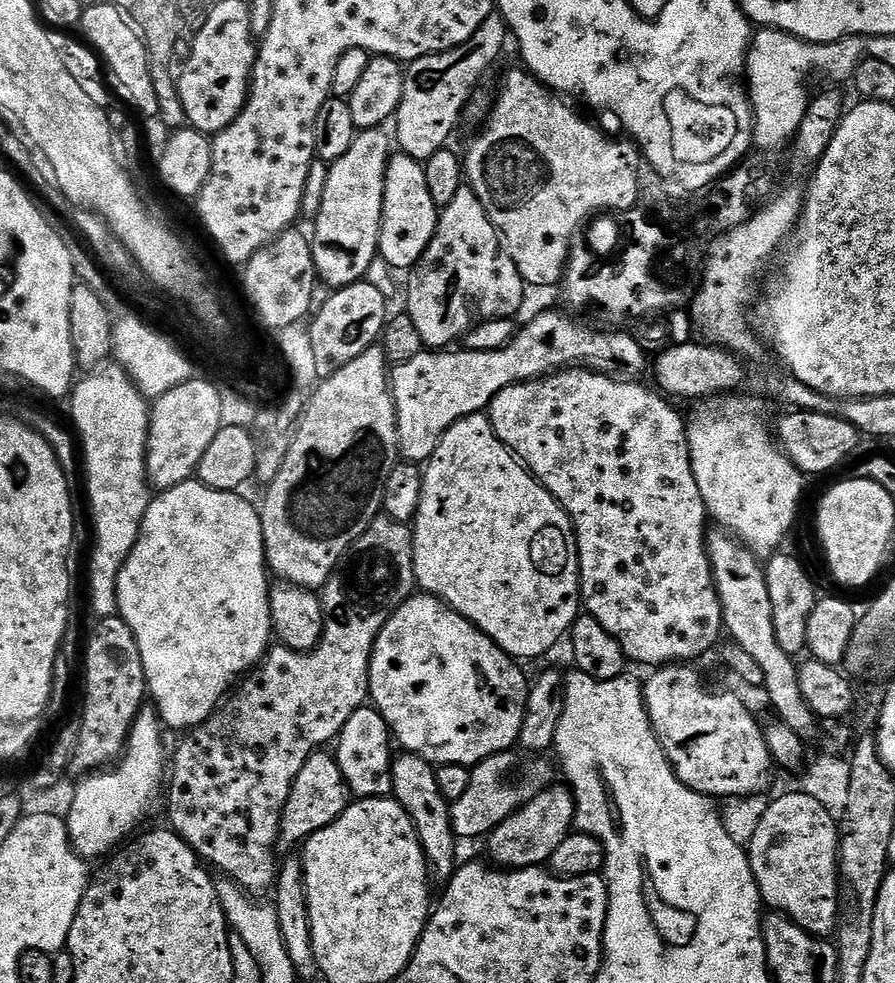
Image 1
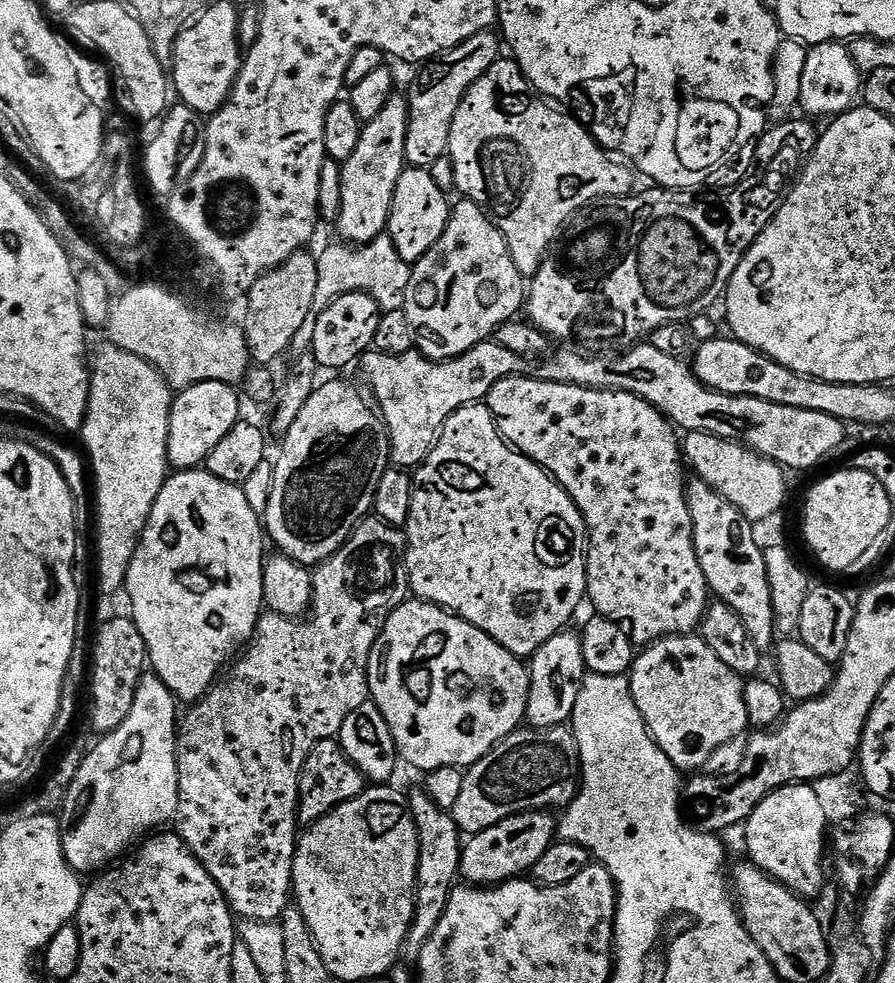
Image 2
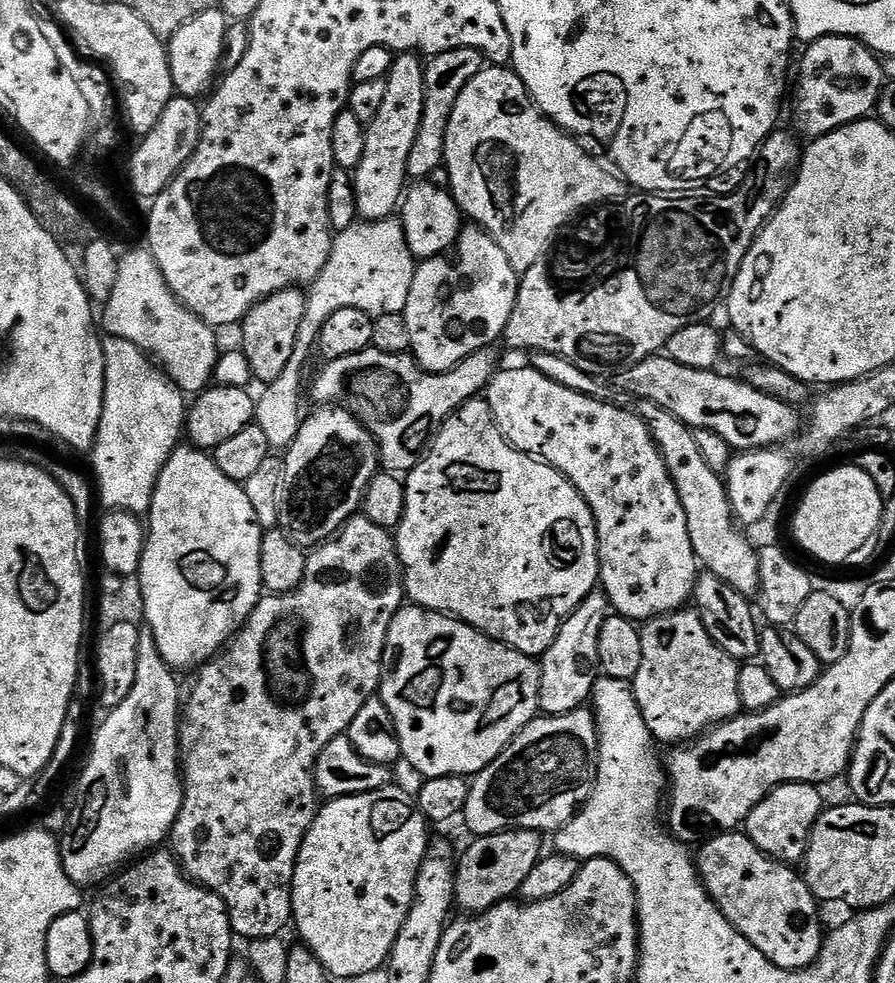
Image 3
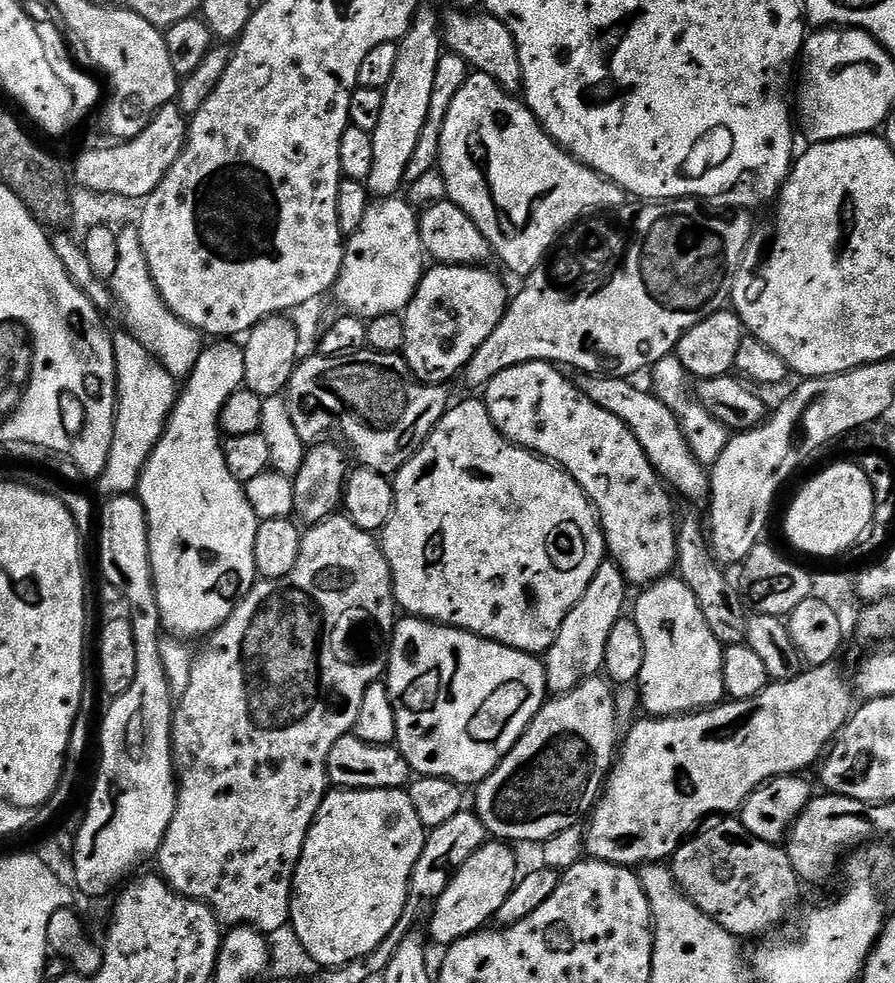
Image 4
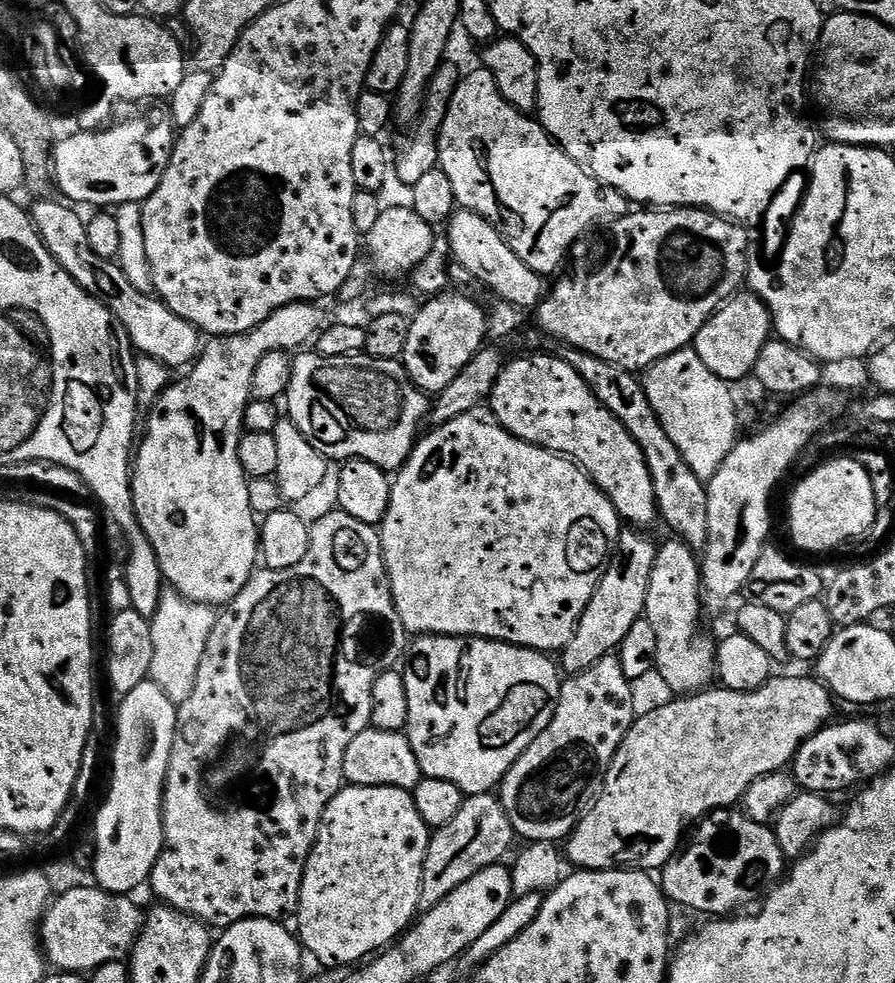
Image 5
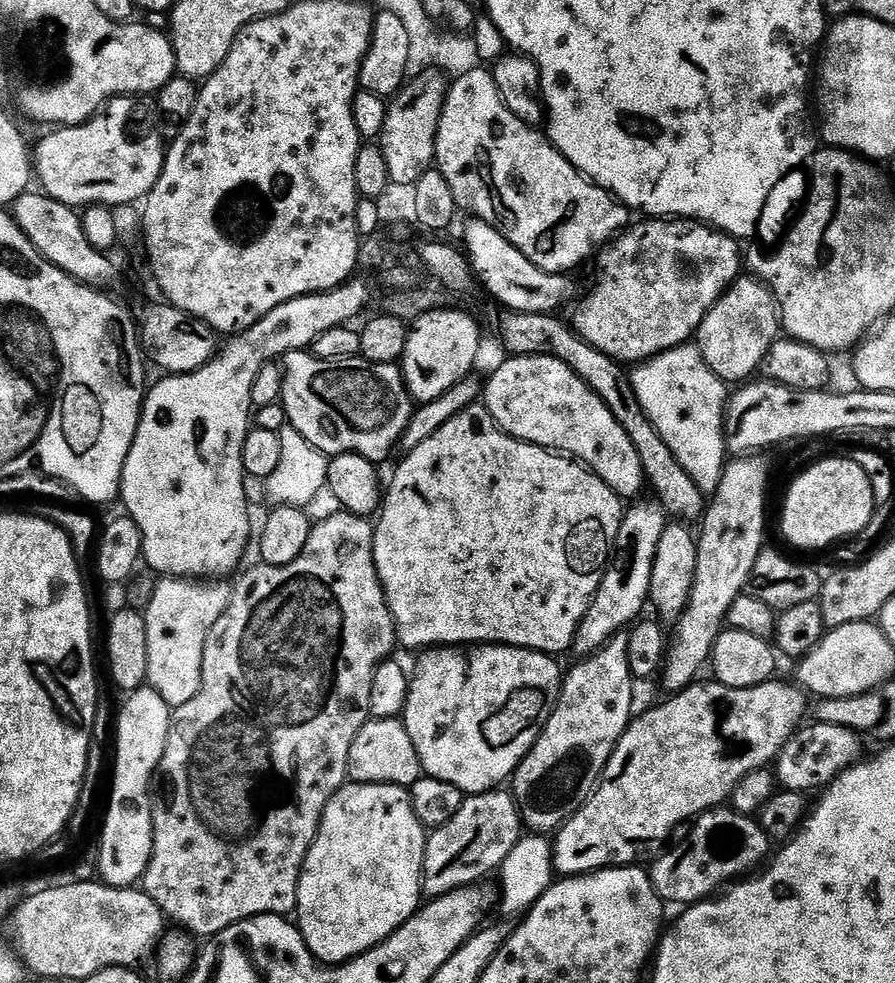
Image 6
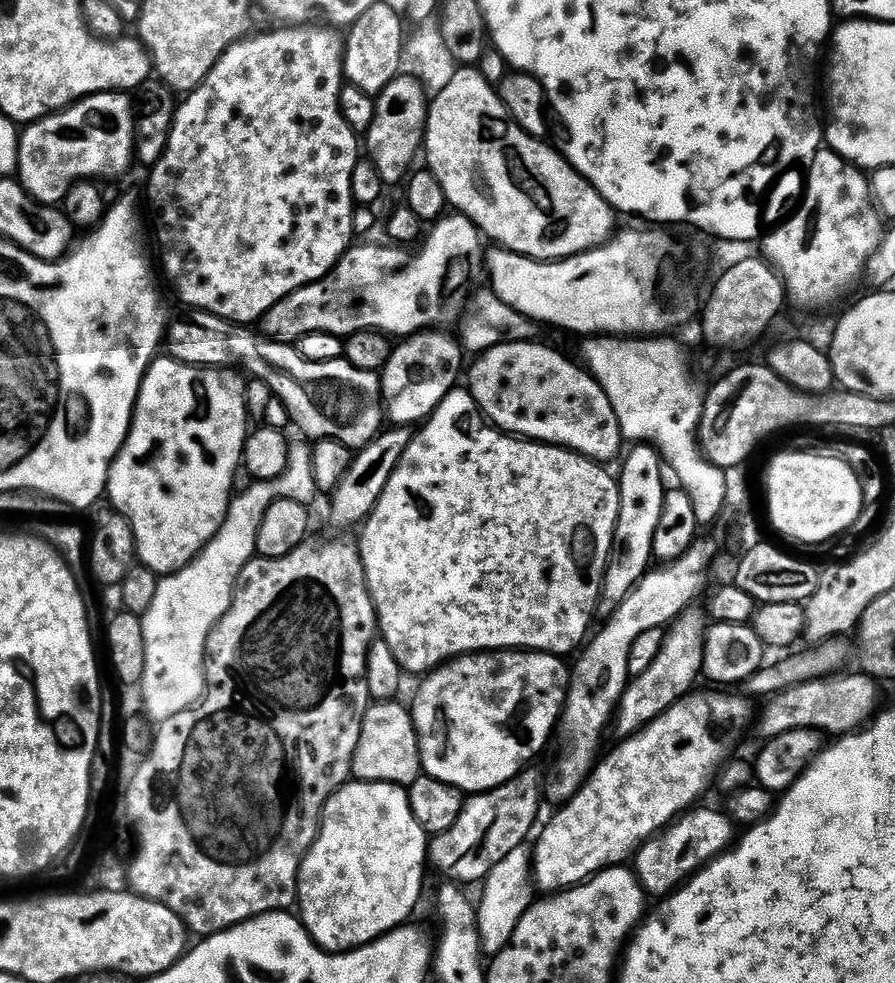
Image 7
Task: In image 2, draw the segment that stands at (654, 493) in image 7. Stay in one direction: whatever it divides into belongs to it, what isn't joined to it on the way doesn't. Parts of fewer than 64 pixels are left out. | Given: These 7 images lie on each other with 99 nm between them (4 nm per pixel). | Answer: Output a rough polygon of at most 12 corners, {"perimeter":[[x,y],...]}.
{"perimeter":[[565,630],[530,657],[526,724],[567,725],[586,675]]}

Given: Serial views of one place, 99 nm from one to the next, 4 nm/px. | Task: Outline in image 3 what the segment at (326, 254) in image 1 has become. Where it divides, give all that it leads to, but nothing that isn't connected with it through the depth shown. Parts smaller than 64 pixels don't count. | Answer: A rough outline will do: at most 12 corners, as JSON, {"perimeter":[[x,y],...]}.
{"perimeter":[[401,52],[366,126],[352,176],[361,221],[406,191],[424,105],[425,61]]}

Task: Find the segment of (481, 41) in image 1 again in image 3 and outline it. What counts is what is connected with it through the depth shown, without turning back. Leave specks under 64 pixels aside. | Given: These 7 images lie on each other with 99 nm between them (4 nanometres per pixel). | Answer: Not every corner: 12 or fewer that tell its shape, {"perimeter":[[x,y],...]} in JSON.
{"perimeter":[[459,48],[424,65],[424,105],[408,175],[420,182],[444,162],[458,94],[485,67]]}

